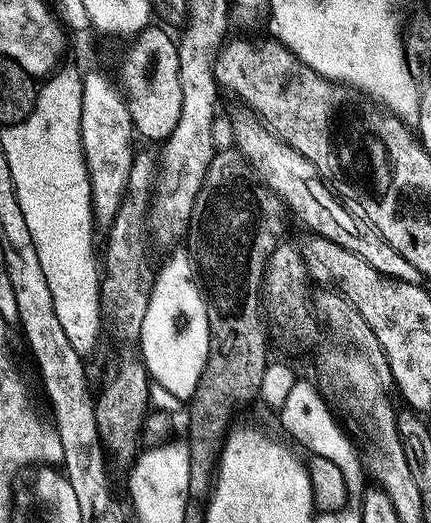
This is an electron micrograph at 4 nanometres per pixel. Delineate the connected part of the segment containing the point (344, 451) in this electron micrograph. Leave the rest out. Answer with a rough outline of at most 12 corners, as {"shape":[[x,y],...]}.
{"shape":[[298,378],[277,417],[312,458],[341,471],[362,502],[357,447],[310,378]]}

